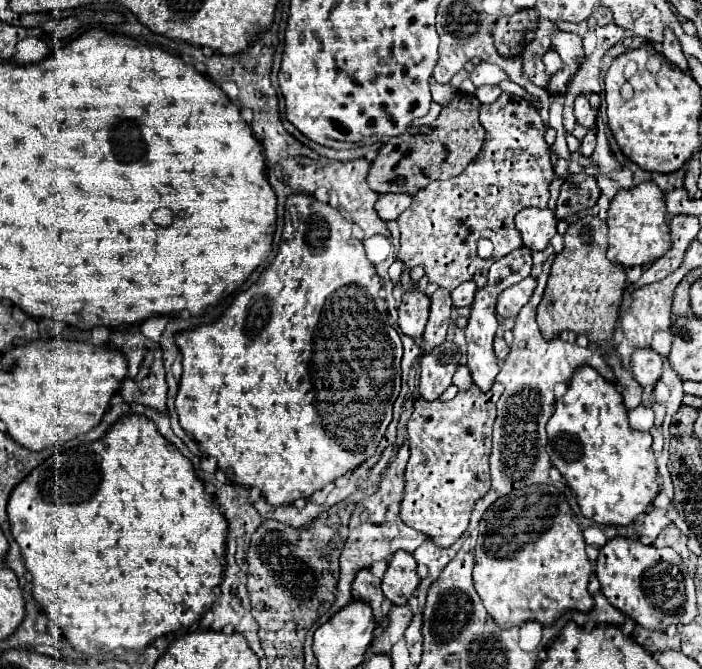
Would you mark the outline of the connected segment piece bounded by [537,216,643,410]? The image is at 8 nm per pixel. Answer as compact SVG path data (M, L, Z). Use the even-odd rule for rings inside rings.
M585 216L569 226L565 232L565 246L551 264L547 288L537 308L537 324L545 340L557 338L563 330L585 336L591 344L597 344L607 364L613 368L617 382L623 386L621 396L627 410L641 404L643 388L633 380L633 374L621 366L621 358L613 346L613 332L619 320L619 306L625 292L625 268L607 260L607 224L597 216Z

